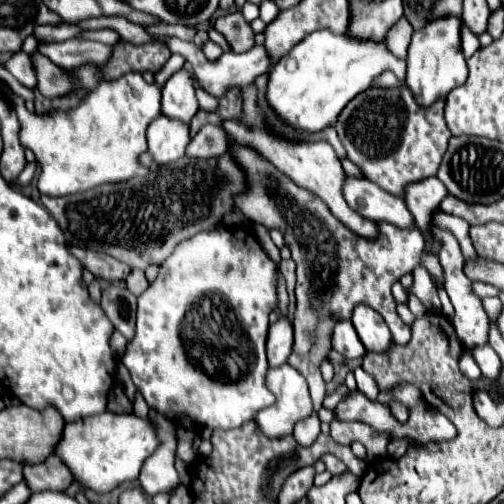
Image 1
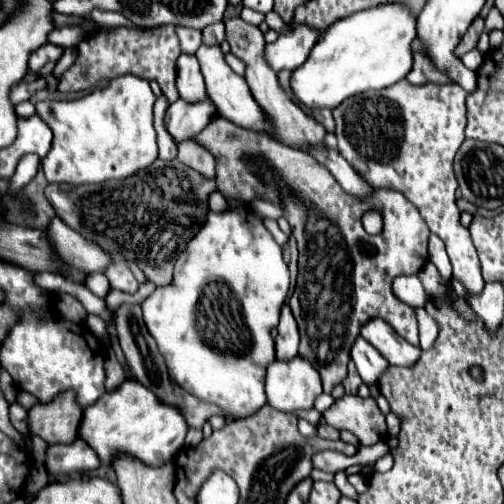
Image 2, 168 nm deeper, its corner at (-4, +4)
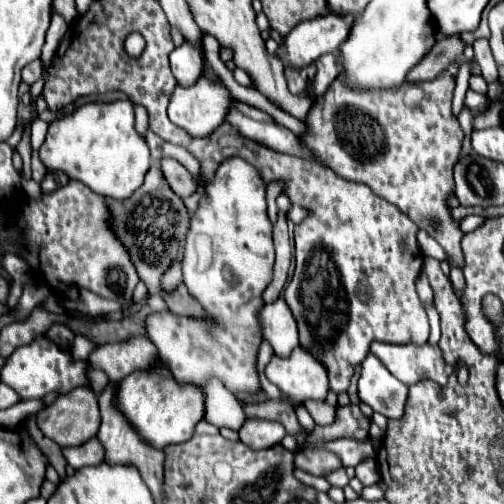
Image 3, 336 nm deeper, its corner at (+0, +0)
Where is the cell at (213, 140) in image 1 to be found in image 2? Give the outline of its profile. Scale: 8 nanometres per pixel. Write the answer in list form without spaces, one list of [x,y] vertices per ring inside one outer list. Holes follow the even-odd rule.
[[[194,139],[182,141],[178,145],[178,157],[180,163],[192,167],[194,171],[202,173],[204,177],[214,177],[216,171],[216,159],[214,155],[210,155],[210,151],[206,151],[206,147],[194,143]]]

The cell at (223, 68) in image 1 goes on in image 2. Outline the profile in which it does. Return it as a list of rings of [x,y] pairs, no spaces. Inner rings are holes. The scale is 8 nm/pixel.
[[[308,27],[286,29],[286,33],[280,33],[280,37],[274,43],[266,43],[264,47],[266,61],[274,71],[282,71],[282,69],[294,71],[298,65],[306,61],[318,37],[320,33]]]

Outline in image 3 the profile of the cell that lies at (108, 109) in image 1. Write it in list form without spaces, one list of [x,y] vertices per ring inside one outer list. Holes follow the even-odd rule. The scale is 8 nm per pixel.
[[[128,99],[110,105],[88,103],[54,121],[40,147],[40,159],[46,169],[64,171],[70,179],[82,181],[94,193],[112,199],[130,197],[150,169],[150,149],[134,129],[134,105]]]

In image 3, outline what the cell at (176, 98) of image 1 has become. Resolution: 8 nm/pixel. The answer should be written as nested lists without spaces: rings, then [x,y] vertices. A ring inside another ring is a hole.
[[[184,41],[180,47],[176,47],[170,53],[170,65],[172,65],[172,73],[176,77],[178,83],[182,83],[184,87],[194,85],[196,79],[202,73],[202,47],[190,41]]]

